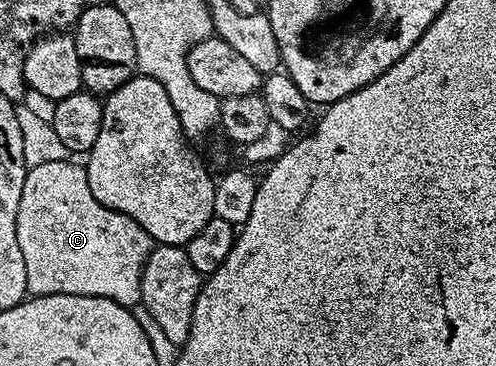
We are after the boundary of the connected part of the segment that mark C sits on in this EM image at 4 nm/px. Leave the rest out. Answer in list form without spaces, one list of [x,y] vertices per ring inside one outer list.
[[[69,160],[67,162],[55,162],[54,164],[38,164],[29,169],[26,180],[22,184],[22,200],[18,200],[16,231],[18,232],[18,248],[22,248],[22,256],[26,263],[26,284],[28,285],[29,295],[69,294],[70,296],[94,296],[95,298],[109,298],[129,308],[139,307],[141,305],[140,281],[142,280],[142,272],[152,251],[154,241],[147,234],[146,229],[142,228],[130,216],[111,210],[94,198],[94,194],[90,190],[85,167],[80,162],[79,164],[76,162],[79,161]]]

